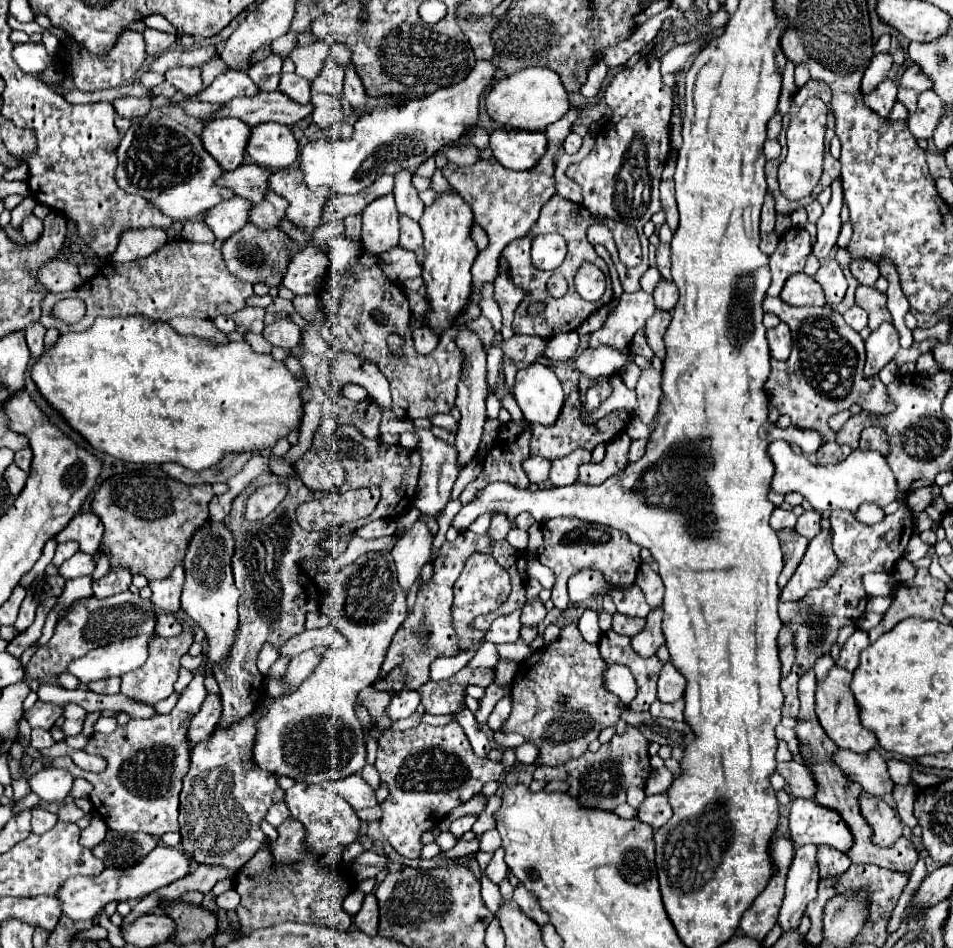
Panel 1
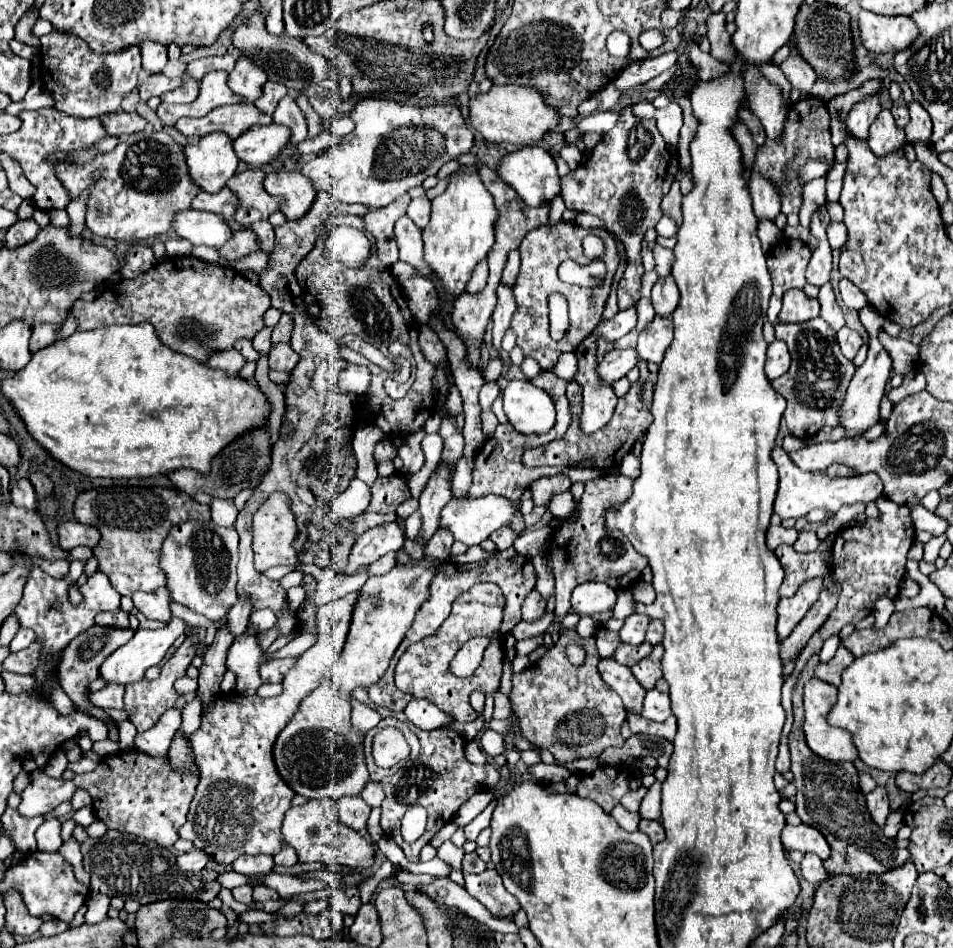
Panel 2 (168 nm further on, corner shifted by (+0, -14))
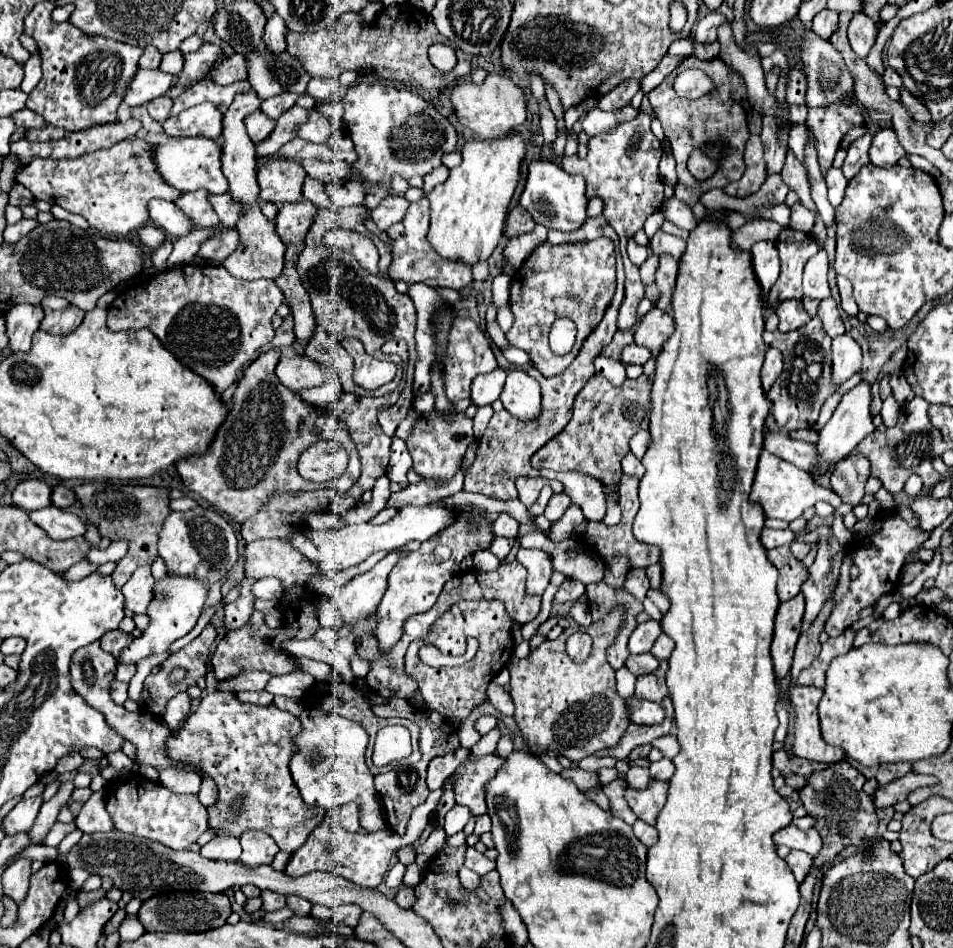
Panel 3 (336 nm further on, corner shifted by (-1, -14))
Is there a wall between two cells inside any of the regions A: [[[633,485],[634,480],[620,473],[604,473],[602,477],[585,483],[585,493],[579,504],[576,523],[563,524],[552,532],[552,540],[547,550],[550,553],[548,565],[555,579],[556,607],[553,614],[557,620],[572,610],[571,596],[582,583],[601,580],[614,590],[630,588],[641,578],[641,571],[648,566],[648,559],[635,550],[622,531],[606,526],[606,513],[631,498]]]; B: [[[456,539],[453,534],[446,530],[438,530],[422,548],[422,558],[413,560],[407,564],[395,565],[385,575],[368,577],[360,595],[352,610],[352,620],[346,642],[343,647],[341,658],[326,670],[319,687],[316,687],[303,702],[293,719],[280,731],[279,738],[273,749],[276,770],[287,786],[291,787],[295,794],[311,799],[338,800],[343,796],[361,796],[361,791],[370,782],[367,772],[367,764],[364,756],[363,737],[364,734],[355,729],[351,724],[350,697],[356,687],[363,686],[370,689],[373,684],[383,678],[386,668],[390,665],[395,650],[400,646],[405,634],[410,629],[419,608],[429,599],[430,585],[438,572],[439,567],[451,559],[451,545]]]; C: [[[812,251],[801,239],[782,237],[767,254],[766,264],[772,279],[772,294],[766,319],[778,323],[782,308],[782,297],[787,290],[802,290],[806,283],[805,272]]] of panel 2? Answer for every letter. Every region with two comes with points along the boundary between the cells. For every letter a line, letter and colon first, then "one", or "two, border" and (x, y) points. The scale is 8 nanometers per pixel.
A: one
B: one
C: one

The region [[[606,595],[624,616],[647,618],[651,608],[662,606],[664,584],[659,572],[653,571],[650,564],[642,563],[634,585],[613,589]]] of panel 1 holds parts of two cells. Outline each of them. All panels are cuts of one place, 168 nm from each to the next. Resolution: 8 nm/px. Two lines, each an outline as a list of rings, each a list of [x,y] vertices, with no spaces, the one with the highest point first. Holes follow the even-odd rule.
[[[642,563],[635,584],[641,587],[645,600],[649,603],[651,608],[662,606],[664,599],[664,584],[659,576],[659,572],[653,571],[650,564]]]
[[[639,585],[616,588],[606,595],[613,600],[617,612],[624,616],[647,618],[647,614],[651,612],[651,606],[645,600],[645,594]]]

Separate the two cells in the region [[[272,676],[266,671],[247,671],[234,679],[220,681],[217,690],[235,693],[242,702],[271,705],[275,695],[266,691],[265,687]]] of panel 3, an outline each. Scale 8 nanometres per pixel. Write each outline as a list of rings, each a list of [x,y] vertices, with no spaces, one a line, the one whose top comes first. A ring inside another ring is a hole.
[[[247,671],[239,677],[220,681],[217,685],[219,691],[230,691],[237,694],[239,691],[260,691],[265,689],[268,681],[270,681],[273,675],[268,674],[266,671]]]
[[[262,689],[260,691],[239,691],[237,697],[240,701],[246,703],[254,703],[255,705],[271,705],[273,704],[275,695]]]

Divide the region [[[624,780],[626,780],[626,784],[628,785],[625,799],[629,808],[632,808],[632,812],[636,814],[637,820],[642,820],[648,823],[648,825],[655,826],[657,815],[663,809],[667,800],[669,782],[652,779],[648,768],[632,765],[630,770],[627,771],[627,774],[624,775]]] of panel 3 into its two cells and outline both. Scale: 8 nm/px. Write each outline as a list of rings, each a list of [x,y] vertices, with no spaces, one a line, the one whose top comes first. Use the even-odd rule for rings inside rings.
[[[631,765],[630,770],[624,775],[624,780],[626,780],[629,789],[633,789],[633,791],[642,791],[648,788],[648,784],[650,784],[652,777],[650,776],[648,768]]]
[[[652,779],[648,788],[642,791],[627,788],[625,799],[629,808],[636,814],[637,820],[655,826],[657,815],[666,803],[668,788],[669,782],[656,779]]]

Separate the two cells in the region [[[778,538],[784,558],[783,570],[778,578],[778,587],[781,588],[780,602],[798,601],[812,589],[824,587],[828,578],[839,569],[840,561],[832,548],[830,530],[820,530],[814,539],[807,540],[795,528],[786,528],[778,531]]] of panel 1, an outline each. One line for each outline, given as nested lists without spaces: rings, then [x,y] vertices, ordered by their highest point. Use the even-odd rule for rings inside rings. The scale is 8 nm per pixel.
[[[795,528],[780,529],[778,531],[780,549],[783,552],[783,570],[779,574],[778,587],[785,587],[803,558],[809,544],[809,540],[799,535]]]
[[[820,530],[814,539],[809,540],[795,574],[780,590],[780,602],[798,601],[812,589],[824,587],[839,565],[840,561],[832,548],[830,530]]]

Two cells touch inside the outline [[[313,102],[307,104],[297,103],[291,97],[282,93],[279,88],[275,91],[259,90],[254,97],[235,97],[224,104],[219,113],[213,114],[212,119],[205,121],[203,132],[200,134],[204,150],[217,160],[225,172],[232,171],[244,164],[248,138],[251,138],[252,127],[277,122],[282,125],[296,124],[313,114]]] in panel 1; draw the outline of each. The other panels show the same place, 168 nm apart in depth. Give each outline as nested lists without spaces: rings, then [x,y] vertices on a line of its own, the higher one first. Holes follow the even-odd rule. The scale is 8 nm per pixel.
[[[277,88],[270,92],[259,90],[254,97],[235,97],[219,113],[213,114],[212,119],[236,117],[252,127],[268,122],[292,125],[311,116],[313,110],[313,102],[297,103]]]
[[[236,117],[214,118],[205,121],[200,138],[204,150],[227,172],[244,164],[251,131],[252,126]]]

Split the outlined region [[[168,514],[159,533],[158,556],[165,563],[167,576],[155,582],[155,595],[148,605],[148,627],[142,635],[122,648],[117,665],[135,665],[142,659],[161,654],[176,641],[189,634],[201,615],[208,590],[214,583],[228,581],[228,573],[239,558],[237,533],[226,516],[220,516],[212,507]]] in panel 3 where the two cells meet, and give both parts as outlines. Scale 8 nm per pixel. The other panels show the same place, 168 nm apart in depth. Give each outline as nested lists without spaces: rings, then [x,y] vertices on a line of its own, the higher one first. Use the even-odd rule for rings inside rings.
[[[212,507],[168,514],[159,533],[158,556],[165,563],[167,576],[194,578],[203,581],[206,590],[214,583],[228,581],[228,573],[239,558],[237,533],[229,525],[226,516],[220,516]]]
[[[165,576],[163,580],[155,582],[155,595],[148,605],[147,615],[150,619],[148,627],[141,631],[142,635],[122,648],[117,657],[117,665],[135,665],[142,659],[161,654],[176,641],[189,634],[201,615],[208,590],[205,583],[194,578],[171,578]]]

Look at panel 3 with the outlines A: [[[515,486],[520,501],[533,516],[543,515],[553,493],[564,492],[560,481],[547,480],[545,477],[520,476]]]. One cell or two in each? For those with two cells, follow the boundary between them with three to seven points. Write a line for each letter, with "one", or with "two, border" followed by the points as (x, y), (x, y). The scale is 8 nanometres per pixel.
A: two, border (554, 492), (546, 484), (529, 508)

